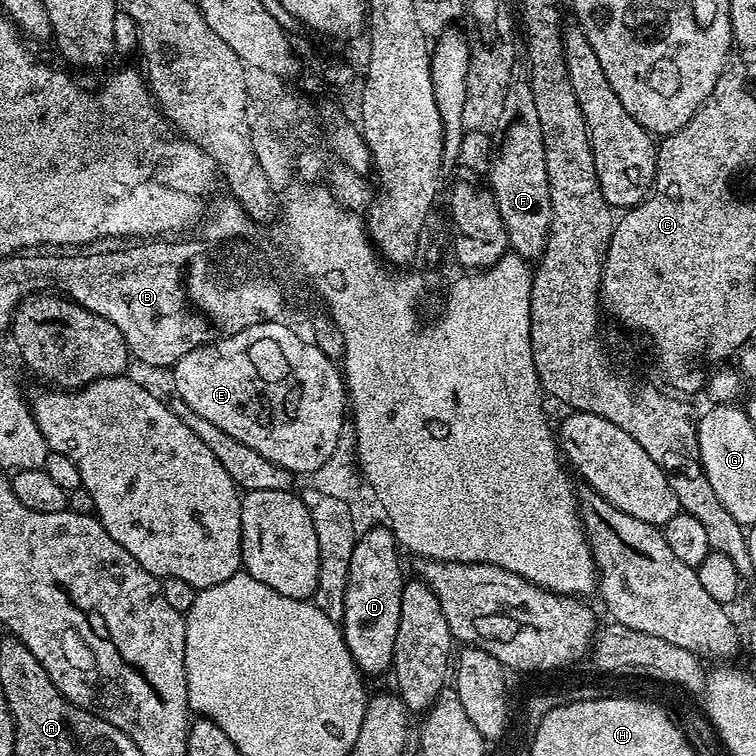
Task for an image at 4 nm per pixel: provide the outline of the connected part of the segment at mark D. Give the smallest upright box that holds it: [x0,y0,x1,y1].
[342,527,406,676]

